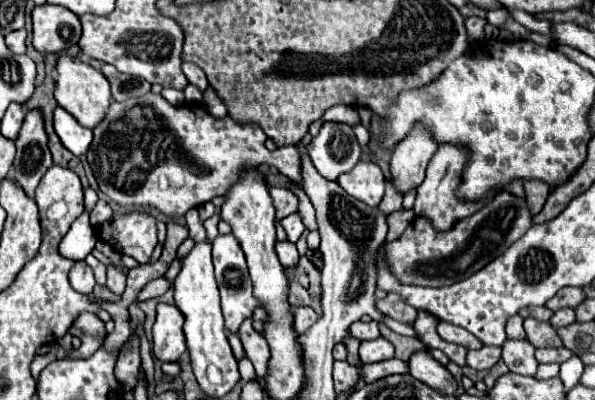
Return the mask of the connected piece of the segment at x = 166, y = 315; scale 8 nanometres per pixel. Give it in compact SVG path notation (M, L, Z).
M158 305L158 317L152 327L152 353L158 361L180 361L186 353L182 323L182 313L174 305Z

